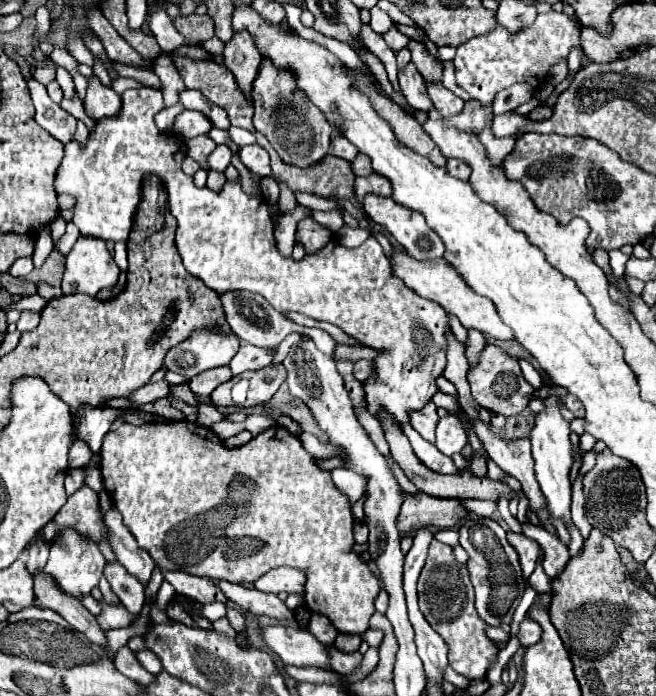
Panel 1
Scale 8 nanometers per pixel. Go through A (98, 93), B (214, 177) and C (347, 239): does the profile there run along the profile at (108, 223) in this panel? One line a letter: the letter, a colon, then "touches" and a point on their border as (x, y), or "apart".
A: touches (117, 114)
B: touches (215, 191)
C: touches (350, 247)

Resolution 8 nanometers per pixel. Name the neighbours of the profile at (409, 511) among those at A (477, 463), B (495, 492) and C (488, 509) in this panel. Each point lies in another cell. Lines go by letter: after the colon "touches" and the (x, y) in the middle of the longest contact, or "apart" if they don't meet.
A: apart
B: touches (440, 497)
C: touches (466, 507)

